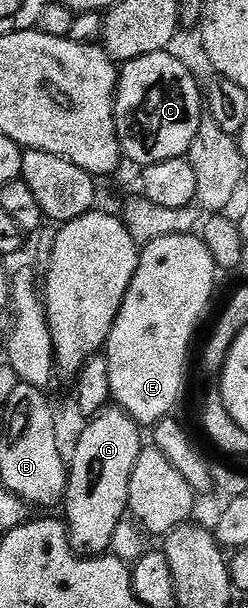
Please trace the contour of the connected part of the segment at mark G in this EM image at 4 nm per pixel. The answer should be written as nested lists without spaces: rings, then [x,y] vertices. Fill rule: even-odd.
[[[119,406],[105,408],[85,424],[88,425],[84,433],[76,440],[76,453],[70,456],[68,487],[62,499],[63,515],[73,549],[104,554],[111,549],[114,530],[118,530],[128,512],[130,478],[142,451],[142,428]]]

